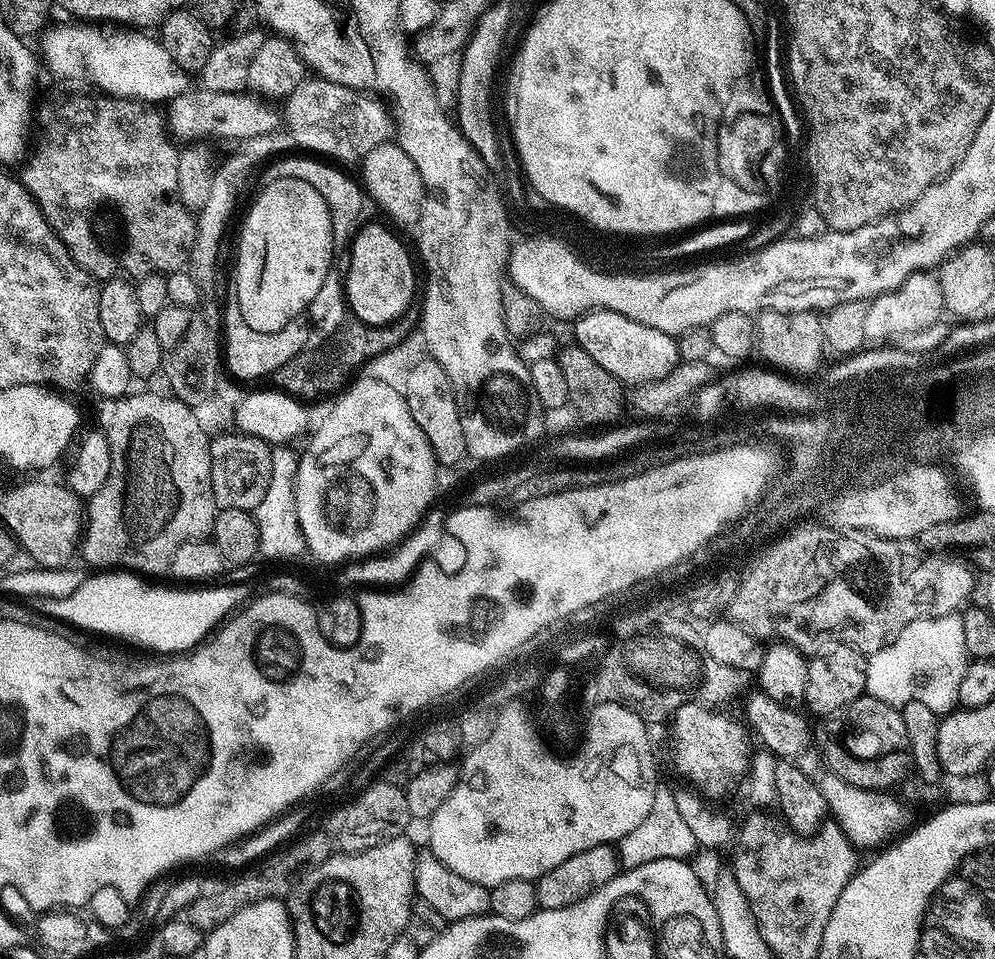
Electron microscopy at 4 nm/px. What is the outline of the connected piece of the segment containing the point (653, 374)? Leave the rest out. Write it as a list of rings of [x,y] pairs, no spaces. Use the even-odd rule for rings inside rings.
[[[585,312],[576,317],[574,327],[575,343],[586,350],[586,354],[590,354],[590,358],[594,358],[594,362],[598,362],[602,370],[628,386],[666,378],[682,360],[677,337],[673,333],[654,330],[654,326],[642,326],[642,322],[634,322],[629,316],[617,312]]]

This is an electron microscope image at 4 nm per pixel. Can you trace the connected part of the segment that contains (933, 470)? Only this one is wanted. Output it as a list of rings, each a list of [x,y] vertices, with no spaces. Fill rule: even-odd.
[[[933,465],[929,469],[916,469],[908,472],[907,477],[896,477],[891,480],[887,476],[882,486],[872,488],[872,492],[856,492],[856,496],[848,496],[848,500],[840,500],[837,509],[832,509],[832,520],[836,524],[848,524],[853,532],[867,532],[869,536],[881,536],[887,540],[912,540],[919,537],[922,530],[930,530],[930,526],[938,526],[938,522],[959,520],[965,515],[966,508],[960,501],[960,492],[952,485],[952,480],[940,469]]]

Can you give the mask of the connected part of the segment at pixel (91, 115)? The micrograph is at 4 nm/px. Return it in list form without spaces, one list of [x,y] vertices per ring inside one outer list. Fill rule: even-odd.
[[[107,94],[96,96],[76,96],[73,100],[60,100],[53,108],[39,109],[38,124],[40,129],[35,129],[34,143],[30,148],[30,155],[23,161],[18,172],[18,179],[24,189],[36,201],[40,208],[40,215],[48,221],[49,227],[56,232],[56,236],[64,244],[72,261],[82,270],[86,270],[97,281],[113,279],[117,274],[125,277],[143,278],[153,274],[167,274],[185,267],[192,251],[192,244],[196,240],[196,220],[193,213],[180,201],[178,190],[178,158],[180,148],[170,131],[165,113],[159,107],[153,106],[143,100],[121,100]]]

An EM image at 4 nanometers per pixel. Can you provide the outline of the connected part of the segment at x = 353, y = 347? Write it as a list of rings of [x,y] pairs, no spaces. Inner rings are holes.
[[[413,302],[392,323],[374,326],[360,321],[352,311],[343,310],[337,314],[333,324],[324,324],[321,328],[316,326],[311,329],[302,350],[271,375],[271,383],[276,383],[273,385],[279,391],[301,402],[313,402],[312,400],[320,400],[323,396],[335,397],[348,387],[367,360],[394,351],[412,331],[415,333],[419,329],[421,315],[421,305]]]

